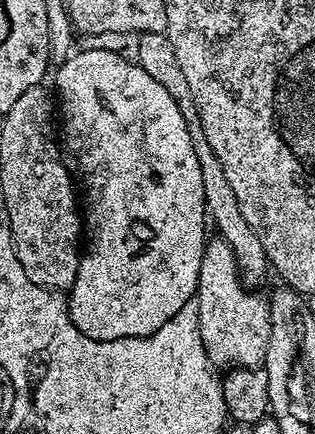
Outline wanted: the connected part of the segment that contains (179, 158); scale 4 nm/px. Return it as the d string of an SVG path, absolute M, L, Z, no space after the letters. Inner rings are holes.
M84 49L73 52L56 70L55 96L58 98L58 113L62 118L62 153L82 190L82 201L88 204L88 213L83 214L82 221L86 226L86 248L80 254L78 275L74 279L70 292L67 294L68 314L86 335L95 341L113 341L123 337L149 337L162 327L186 303L196 295L196 284L204 258L204 221L206 225L206 210L204 207L204 192L202 191L202 167L198 167L198 155L194 155L194 143L190 143L190 131L186 131L186 119L182 119L182 111L178 111L178 103L170 99L170 91L160 86L158 82L135 60L127 61L108 49Z

